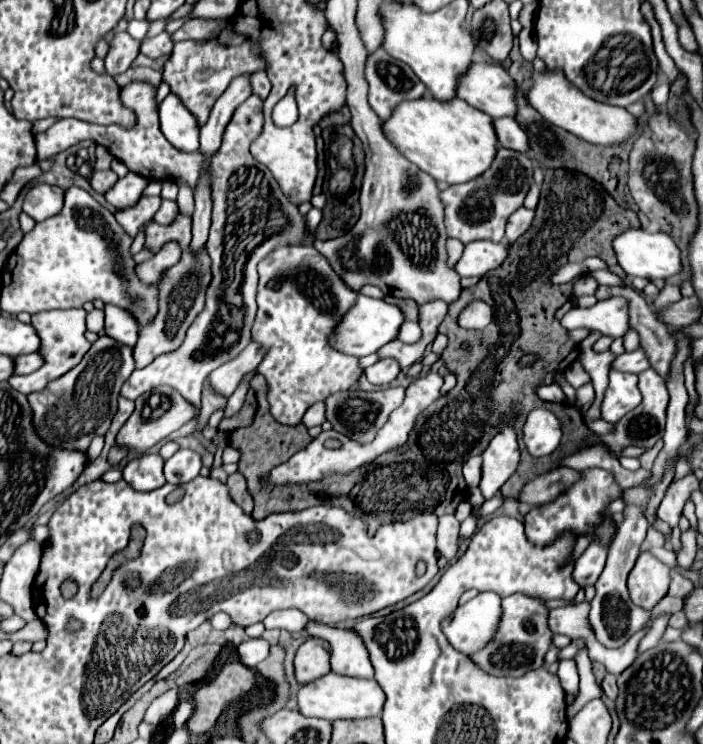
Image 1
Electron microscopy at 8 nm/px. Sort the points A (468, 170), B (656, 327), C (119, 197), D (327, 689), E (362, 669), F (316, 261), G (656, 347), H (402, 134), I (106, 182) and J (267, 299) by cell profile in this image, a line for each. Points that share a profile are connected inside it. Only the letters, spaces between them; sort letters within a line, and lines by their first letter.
A H
B G
C
D
E
F J
I

